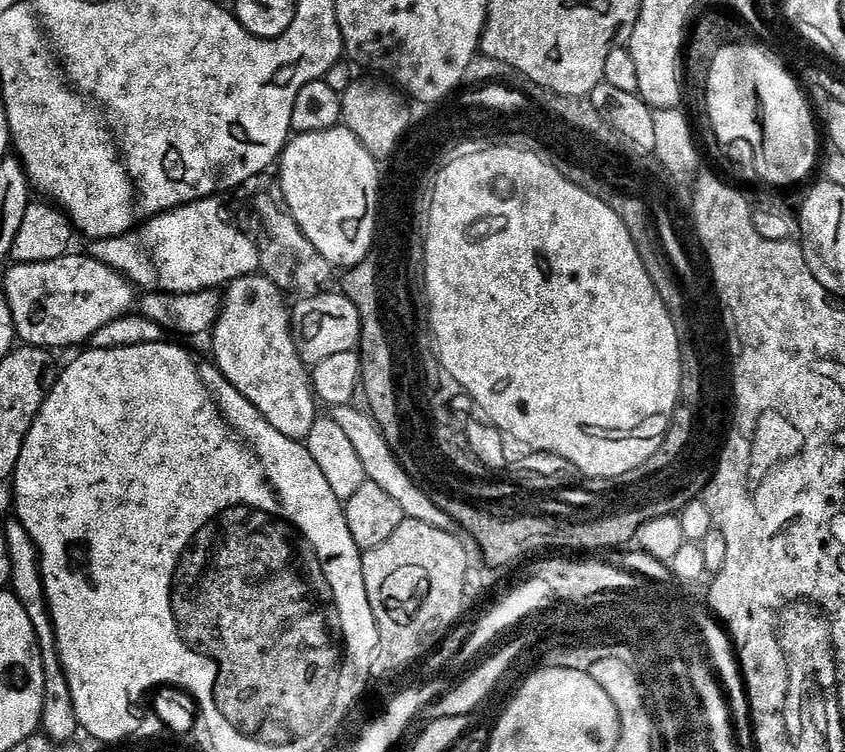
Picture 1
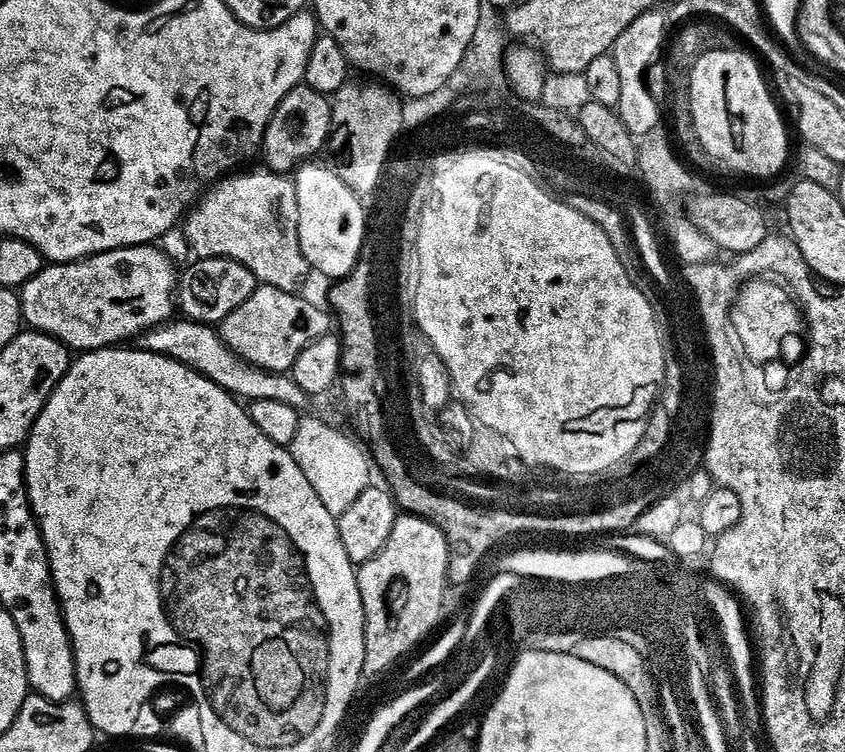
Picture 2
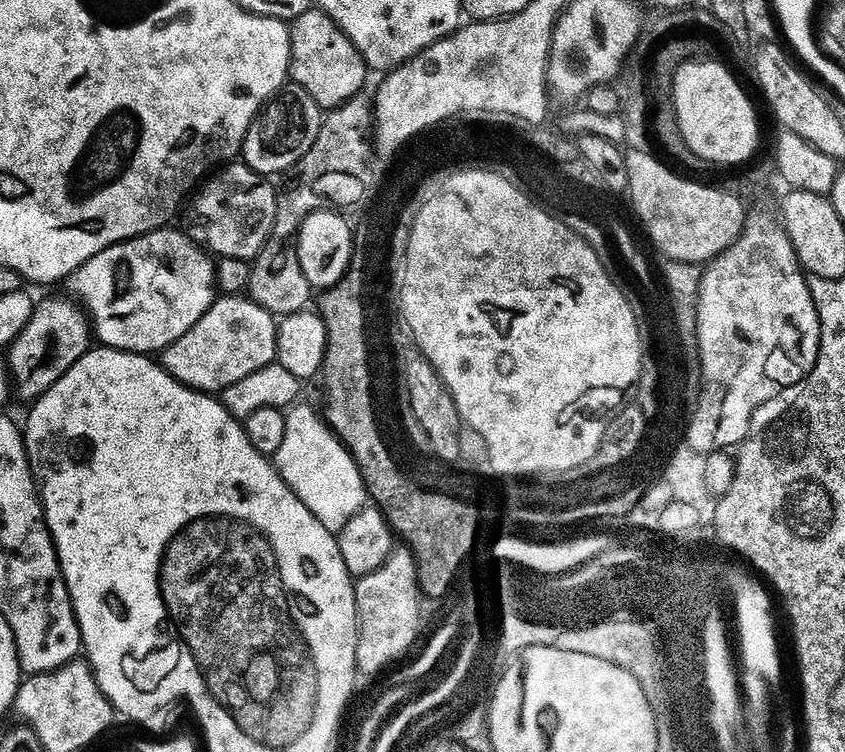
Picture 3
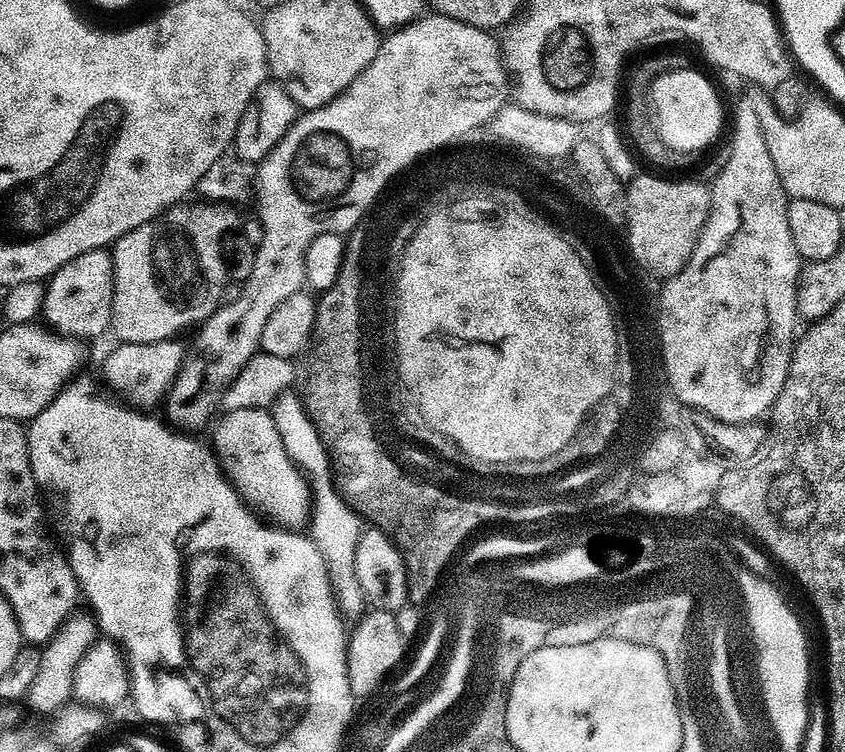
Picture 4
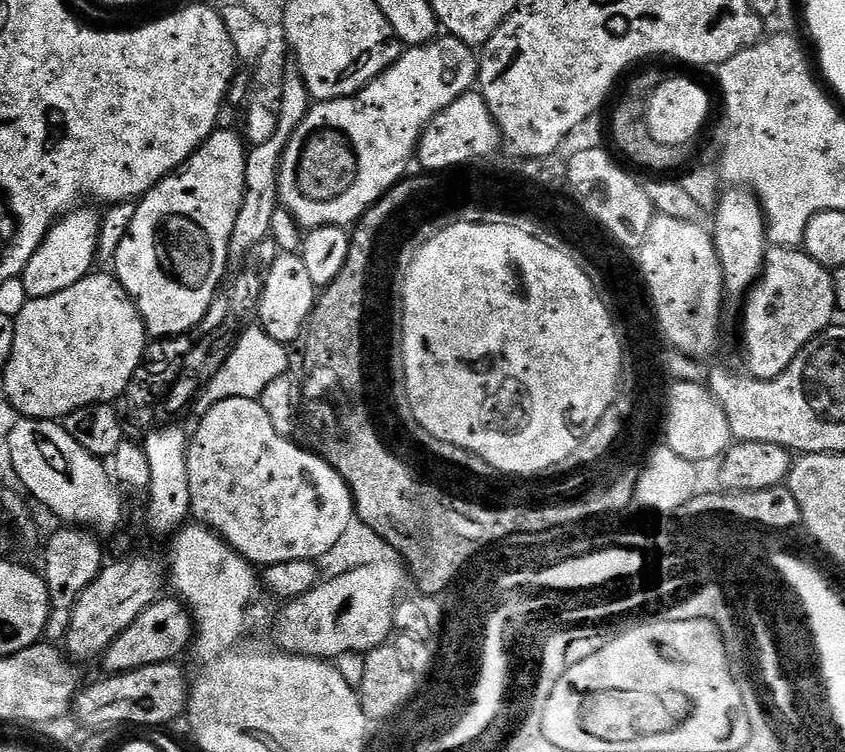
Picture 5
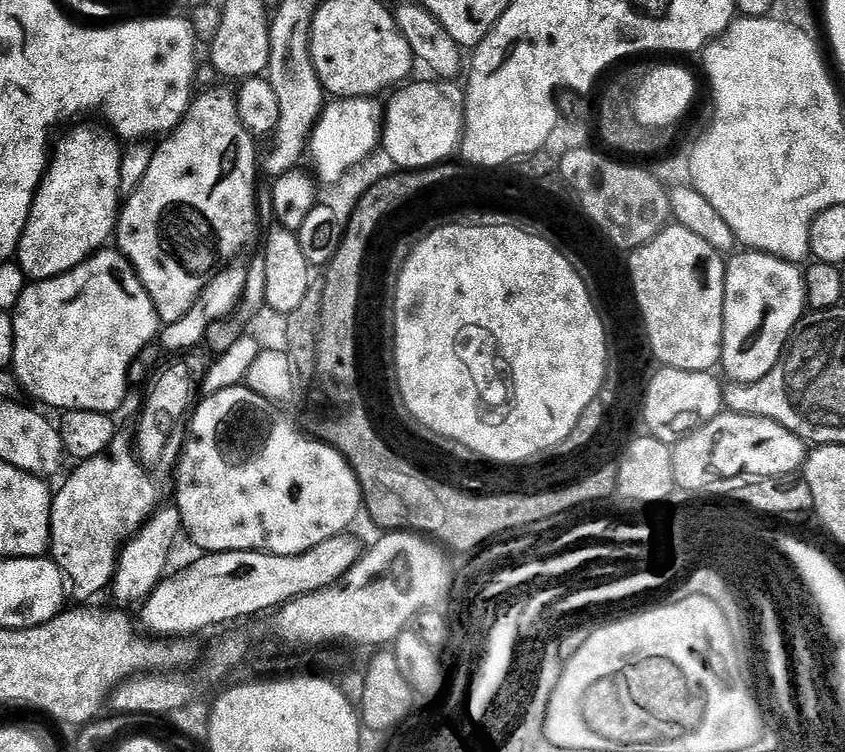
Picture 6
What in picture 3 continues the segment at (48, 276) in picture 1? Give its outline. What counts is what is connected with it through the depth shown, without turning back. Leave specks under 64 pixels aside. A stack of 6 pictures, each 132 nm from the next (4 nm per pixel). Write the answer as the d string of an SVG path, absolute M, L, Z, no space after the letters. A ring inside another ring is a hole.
M172 226L161 228L154 232L148 232L145 236L137 236L134 240L125 240L124 243L116 244L113 248L102 250L102 254L90 258L90 262L83 264L78 271L68 277L66 287L68 287L69 293L67 292L67 295L82 305L91 327L94 329L95 339L103 347L116 348L120 352L163 353L165 348L178 342L178 338L182 338L182 334L189 332L198 322L198 318L202 318L202 314L206 314L206 310L210 310L212 303L218 299L217 265L214 263L213 257L200 245L193 244L191 238L183 231L175 232L174 229L175 227Z

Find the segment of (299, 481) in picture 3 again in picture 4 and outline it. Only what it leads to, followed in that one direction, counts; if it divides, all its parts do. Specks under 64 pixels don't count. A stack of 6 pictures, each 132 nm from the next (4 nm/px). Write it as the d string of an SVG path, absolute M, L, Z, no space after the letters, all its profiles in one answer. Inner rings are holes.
M289 390L280 396L270 411L274 422L278 426L278 434L282 434L282 446L286 446L286 454L304 474L312 489L312 518L310 521L310 539L321 554L322 562L328 571L329 581L332 583L332 592L336 595L336 606L345 621L356 622L365 615L366 601L362 594L362 586L358 586L358 574L356 573L356 559L358 558L358 542L364 537L366 531L365 521L361 520L358 513L344 499L340 497L340 491L336 489L332 474L332 463L328 461L328 452L321 444L321 438L312 420L308 417L308 411L304 408L303 399L295 396L295 391Z

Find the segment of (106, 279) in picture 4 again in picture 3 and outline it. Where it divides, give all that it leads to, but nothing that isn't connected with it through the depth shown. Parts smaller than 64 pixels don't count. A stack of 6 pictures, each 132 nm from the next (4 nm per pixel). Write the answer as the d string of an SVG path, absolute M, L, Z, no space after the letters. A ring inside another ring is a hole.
M71 299L40 300L22 334L10 346L6 359L14 392L27 402L44 396L90 350L94 332L81 305Z

